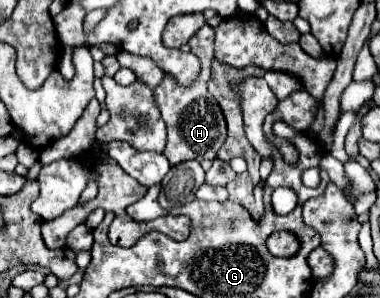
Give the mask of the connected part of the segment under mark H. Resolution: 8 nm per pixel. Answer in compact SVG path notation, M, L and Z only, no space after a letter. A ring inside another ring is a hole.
M204 25L188 43L192 47L192 53L200 57L202 61L202 75L192 87L178 87L170 77L164 77L164 81L154 89L154 101L160 109L160 115L168 127L168 145L166 145L166 159L170 165L178 165L182 161L202 161L202 159L216 159L218 149L228 137L226 121L222 115L222 109L218 103L214 103L214 97L208 93L206 85L212 77L212 59L214 59L214 29L210 25Z

